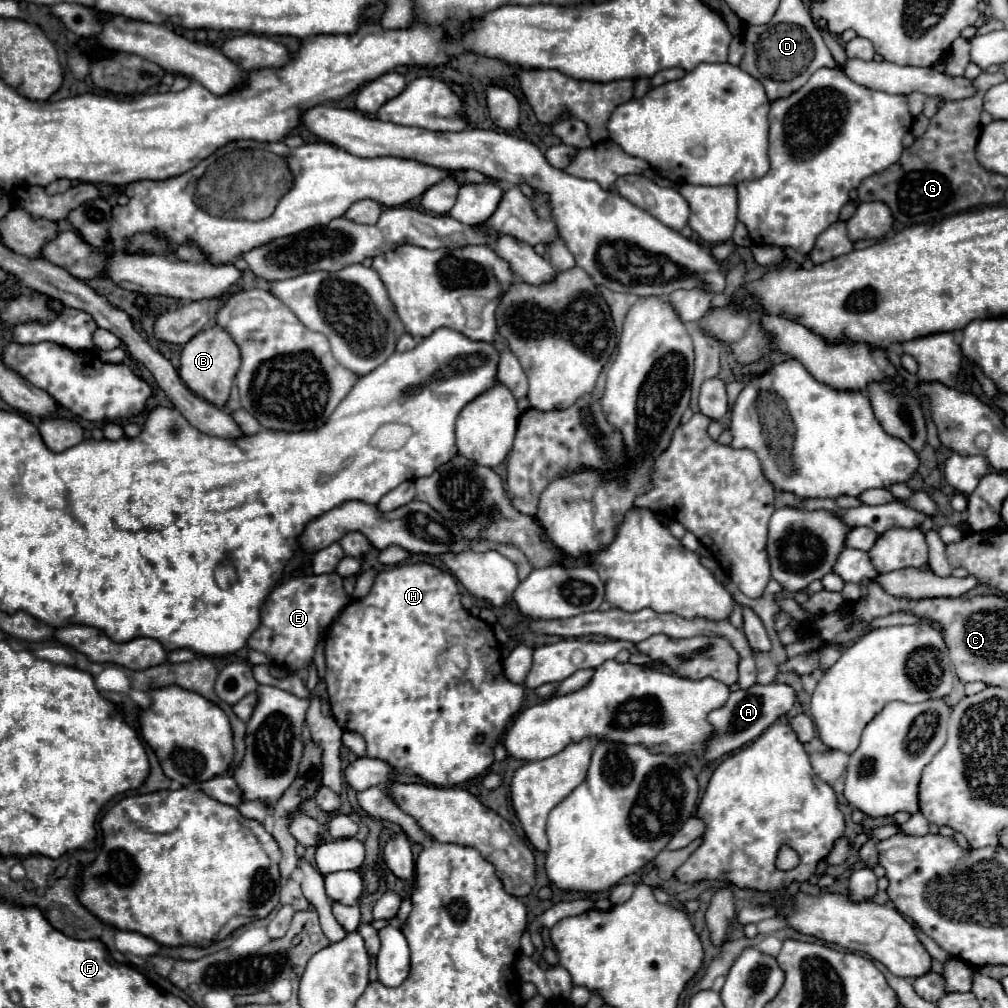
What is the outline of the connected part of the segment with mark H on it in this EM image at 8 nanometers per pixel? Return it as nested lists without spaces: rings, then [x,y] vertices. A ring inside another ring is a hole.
[[[406,563],[400,567],[394,567],[390,571],[380,571],[380,575],[374,581],[374,587],[370,589],[370,593],[362,599],[356,599],[352,603],[348,603],[340,615],[336,617],[336,621],[328,627],[326,631],[326,643],[324,643],[324,655],[326,655],[326,683],[328,683],[328,695],[330,695],[330,705],[332,705],[332,715],[338,721],[338,725],[346,731],[354,731],[360,733],[366,739],[368,757],[374,759],[382,759],[386,761],[390,767],[396,769],[406,769],[412,771],[414,775],[418,775],[420,779],[424,779],[426,783],[432,785],[440,785],[440,787],[454,787],[460,785],[464,781],[470,781],[482,773],[488,771],[488,767],[494,763],[494,745],[500,741],[502,733],[508,729],[510,721],[514,719],[514,715],[520,711],[522,707],[522,699],[524,699],[524,689],[522,685],[512,683],[502,669],[502,653],[500,653],[500,643],[494,637],[494,631],[488,623],[484,623],[478,617],[472,617],[460,603],[460,593],[458,593],[458,585],[456,579],[446,573],[440,571],[438,567],[430,565],[430,563]],[[454,643],[464,643],[470,651],[470,667],[466,673],[466,681],[464,677],[450,677],[448,675],[448,665],[444,667],[436,667],[436,651],[440,651],[446,645],[454,645]],[[476,735],[484,735],[482,743],[476,743]]]

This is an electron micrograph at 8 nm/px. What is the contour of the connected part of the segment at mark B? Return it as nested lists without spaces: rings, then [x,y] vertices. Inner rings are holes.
[[[210,327],[200,331],[194,339],[190,339],[180,353],[180,379],[202,399],[216,407],[224,407],[230,395],[230,387],[234,383],[236,371],[240,367],[240,351],[224,329]]]

